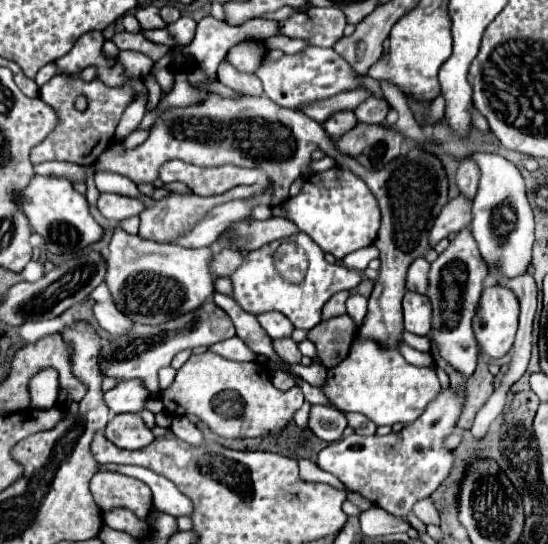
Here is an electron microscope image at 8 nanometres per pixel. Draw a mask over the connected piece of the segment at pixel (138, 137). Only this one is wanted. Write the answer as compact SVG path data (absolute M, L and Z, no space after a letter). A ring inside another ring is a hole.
M134 130L128 138L122 140L122 148L124 148L124 150L136 148L136 146L140 146L146 138L148 138L148 130Z

